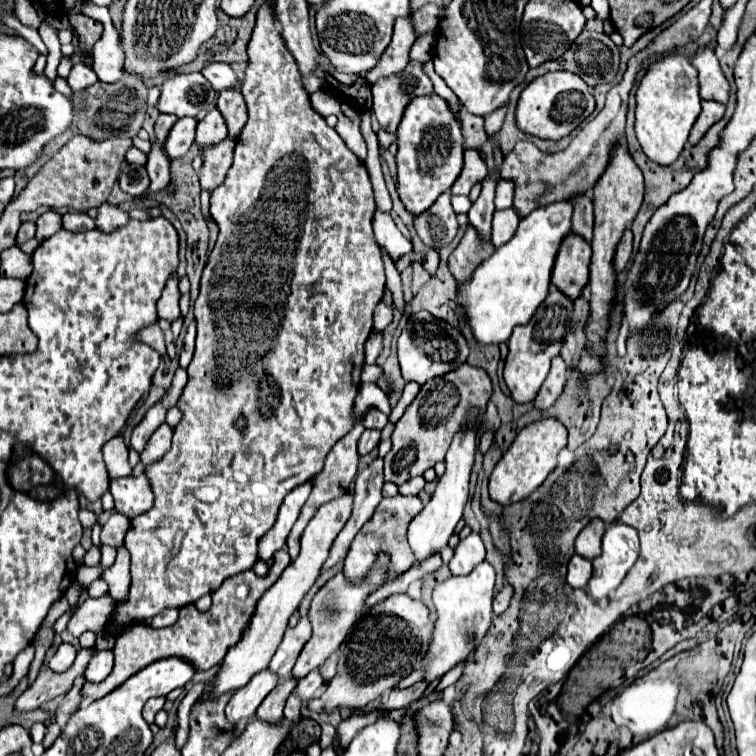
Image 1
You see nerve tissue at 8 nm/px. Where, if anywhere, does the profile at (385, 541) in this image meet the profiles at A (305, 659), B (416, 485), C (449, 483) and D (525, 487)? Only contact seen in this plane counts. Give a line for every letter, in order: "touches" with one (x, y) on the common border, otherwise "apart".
A: touches (370, 567)
B: touches (408, 494)
C: touches (406, 535)
D: apart

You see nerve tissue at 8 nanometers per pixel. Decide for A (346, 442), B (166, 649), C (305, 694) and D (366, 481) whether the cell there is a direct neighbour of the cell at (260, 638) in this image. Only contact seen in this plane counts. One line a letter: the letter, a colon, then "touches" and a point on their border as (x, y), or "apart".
A: touches (311, 519)
B: touches (254, 611)
C: apart
D: touches (339, 532)

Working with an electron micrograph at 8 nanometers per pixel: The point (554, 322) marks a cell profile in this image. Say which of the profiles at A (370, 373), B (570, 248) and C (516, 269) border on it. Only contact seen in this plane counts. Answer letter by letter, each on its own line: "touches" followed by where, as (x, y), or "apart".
A: apart
B: touches (562, 291)
C: touches (531, 316)

